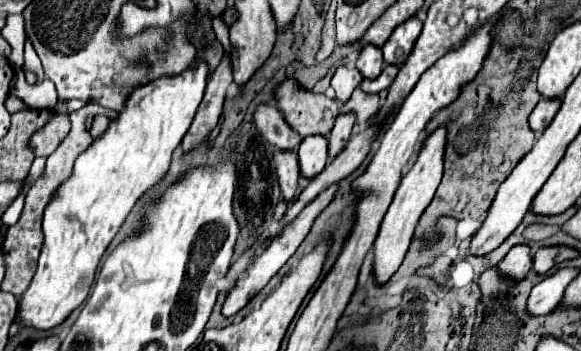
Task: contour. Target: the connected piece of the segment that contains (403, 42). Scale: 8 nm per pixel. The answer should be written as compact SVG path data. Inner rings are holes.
M413 16L407 22L403 22L401 26L395 28L391 38L383 46L385 64L403 66L403 60L407 60L407 54L411 54L411 50L415 46L415 40L421 34L421 26L423 26L421 20L417 16Z

